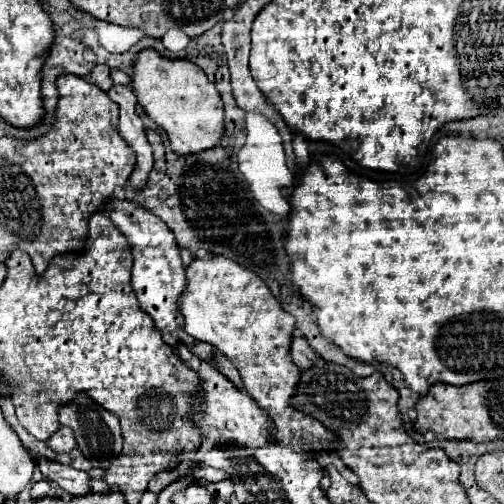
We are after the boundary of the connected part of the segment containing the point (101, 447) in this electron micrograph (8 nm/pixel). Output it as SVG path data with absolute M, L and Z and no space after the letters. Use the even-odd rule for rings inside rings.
M84 392L76 394L72 402L66 402L64 406L60 406L58 420L62 426L68 426L74 430L80 452L88 460L92 460L94 466L110 466L112 460L122 452L122 432L120 432L118 418L108 410L104 410L98 402L90 400Z

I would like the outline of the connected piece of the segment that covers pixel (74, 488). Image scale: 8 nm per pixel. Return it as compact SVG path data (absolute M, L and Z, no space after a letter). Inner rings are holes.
M36 456L36 460L38 460L36 466L44 474L44 478L56 482L58 486L62 486L64 492L74 494L74 496L86 496L86 494L90 494L90 482L92 482L92 478L88 476L88 472L70 468L70 466L62 464L62 462L48 460L44 456Z

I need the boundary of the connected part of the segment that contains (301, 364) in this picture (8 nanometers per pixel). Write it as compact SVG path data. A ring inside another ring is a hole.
M292 338L290 356L292 356L292 362L294 362L300 370L310 368L310 366L314 364L314 360L318 358L316 352L310 348L310 344L308 344L304 338Z

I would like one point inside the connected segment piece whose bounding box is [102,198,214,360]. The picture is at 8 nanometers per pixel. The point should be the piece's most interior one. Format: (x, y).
(158, 273)

